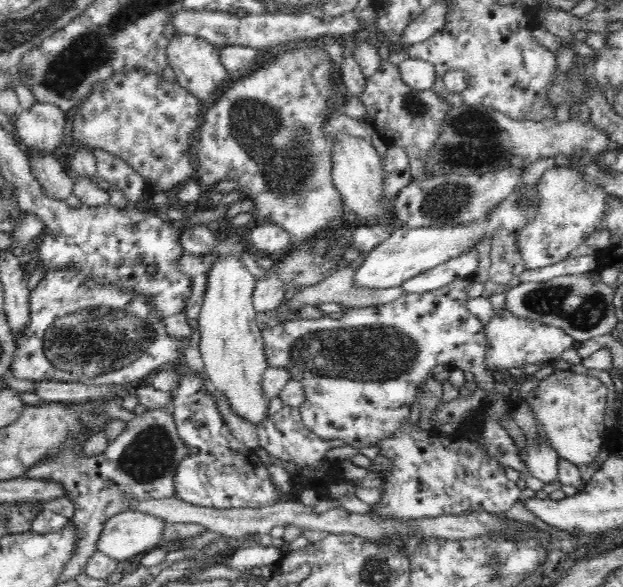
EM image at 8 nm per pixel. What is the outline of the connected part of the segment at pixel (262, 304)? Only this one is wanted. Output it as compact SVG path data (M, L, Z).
M274 268L264 280L258 280L253 293L253 306L257 314L267 314L276 311L289 295L284 291L284 285Z

